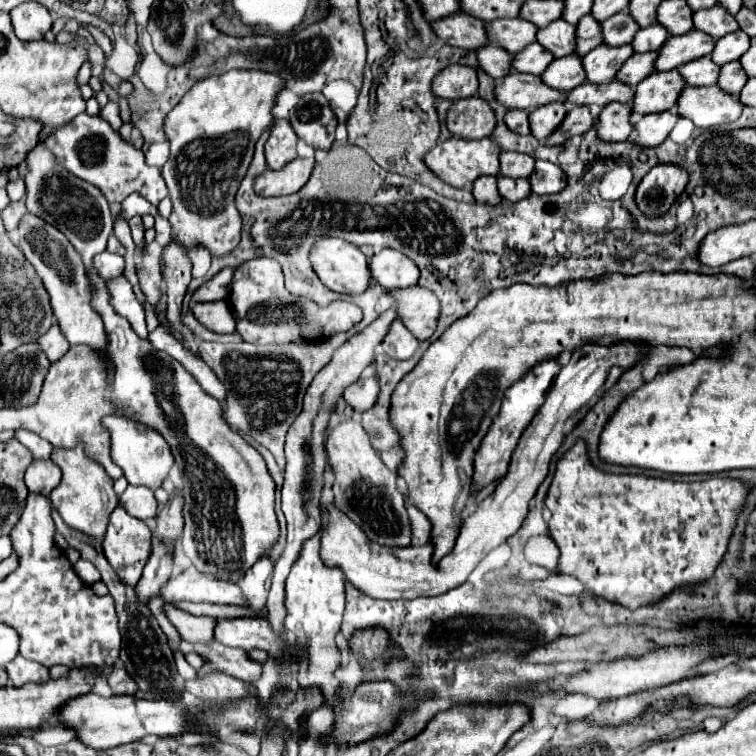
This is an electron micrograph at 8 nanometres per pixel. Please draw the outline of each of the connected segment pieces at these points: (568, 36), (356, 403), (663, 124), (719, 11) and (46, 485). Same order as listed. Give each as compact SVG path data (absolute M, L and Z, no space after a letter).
M562 18L540 28L536 34L538 44L544 46L548 52L552 52L554 58L574 54L574 48L576 48L574 38L576 38L576 26L564 22Z
M372 376L358 378L358 382L344 388L342 392L344 402L348 402L348 406L344 408L344 416L352 416L352 410L354 412L368 410L376 402L376 396L378 396L378 382L372 382Z
M660 112L660 114L642 116L634 124L634 130L636 130L634 144L642 146L642 148L660 146L676 122L678 122L678 114L674 114L674 112Z
M720 6L694 12L692 22L694 22L694 28L696 28L696 30L712 36L714 40L718 40L718 38L722 38L722 36L738 30L736 18L730 16L730 14L728 14L724 8L720 8Z
M34 460L26 470L24 482L26 482L30 494L46 494L46 498L48 498L50 490L60 484L60 478L62 478L62 472L54 462Z

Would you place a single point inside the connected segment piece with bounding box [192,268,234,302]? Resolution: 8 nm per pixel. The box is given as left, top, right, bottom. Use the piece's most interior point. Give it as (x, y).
(218, 288)

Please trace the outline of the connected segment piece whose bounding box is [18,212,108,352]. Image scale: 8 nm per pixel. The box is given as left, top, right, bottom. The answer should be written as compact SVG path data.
M30 212L24 214L18 230L20 230L20 248L44 282L44 286L52 298L54 316L60 324L62 334L66 336L66 340L72 346L86 344L92 350L106 352L108 338L106 338L100 314L90 304L92 302L92 284L86 278L86 270L84 270L84 262L82 262L80 254L76 254L76 250L70 246L68 238L60 230L56 230L54 226L50 226L48 222L44 222L42 218L38 218Z

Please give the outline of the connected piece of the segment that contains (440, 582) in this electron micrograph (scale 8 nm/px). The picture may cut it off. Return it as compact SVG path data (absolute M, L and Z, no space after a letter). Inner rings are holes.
M620 342L614 346L586 344L574 350L578 358L572 358L568 366L564 366L556 376L554 384L550 386L550 392L546 394L546 402L540 406L540 410L524 430L512 454L508 474L498 482L496 490L484 502L478 504L476 512L462 522L452 552L446 554L438 562L438 566L432 562L432 554L434 554L432 542L424 546L406 546L406 548L378 546L370 542L366 534L334 506L320 506L322 514L328 518L328 524L320 530L322 534L320 556L324 564L342 568L344 578L352 582L360 592L384 600L398 600L398 598L414 600L420 596L438 596L460 586L462 582L466 582L470 572L492 548L500 546L506 538L510 538L520 528L520 524L528 514L530 500L534 498L538 486L548 474L548 466L554 452L562 444L564 436L578 424L578 420L584 418L588 406L592 408L602 398L602 394L606 392L604 388L606 378L608 378L608 386L616 384L620 374L632 368L642 358L642 352L646 350L650 348L632 342Z

